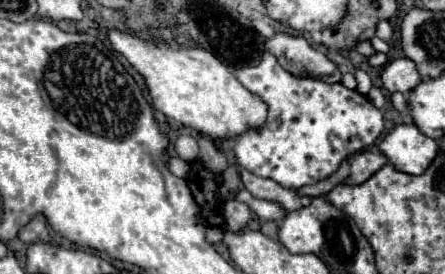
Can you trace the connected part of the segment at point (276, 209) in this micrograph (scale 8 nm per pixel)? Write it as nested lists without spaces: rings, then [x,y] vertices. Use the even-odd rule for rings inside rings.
[[[239,189],[237,195],[235,195],[235,199],[241,201],[241,203],[245,203],[263,221],[281,221],[281,217],[285,217],[285,209],[281,209],[281,205],[273,205],[271,201],[255,199],[249,191]]]

